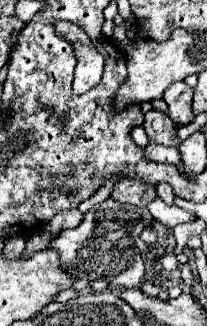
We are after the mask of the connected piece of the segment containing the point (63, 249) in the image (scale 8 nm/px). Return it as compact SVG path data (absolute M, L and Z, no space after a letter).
M107 198L105 202L101 202L101 204L95 204L89 212L85 212L85 216L83 216L83 222L77 226L77 228L73 228L73 230L63 230L61 234L59 234L59 238L57 240L53 240L53 244L51 244L51 248L55 248L57 252L59 252L59 256L61 256L61 262L63 262L63 266L73 274L73 278L89 278L89 280L105 280L105 282L109 282L111 286L123 286L123 288L141 288L141 284L145 282L145 268L141 268L141 252L139 252L139 248L137 248L137 238L139 238L139 234L147 228L147 226L153 226L155 224L155 218L151 216L151 212L145 208L145 206L133 206L133 204L121 204L121 202L117 202L117 200L113 200L113 198Z

